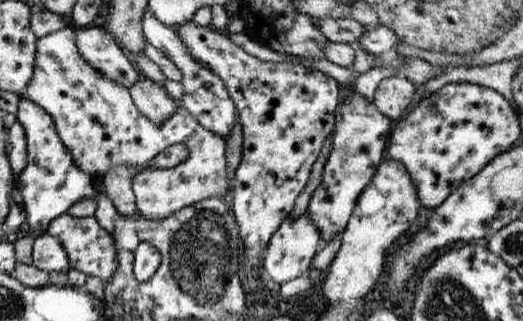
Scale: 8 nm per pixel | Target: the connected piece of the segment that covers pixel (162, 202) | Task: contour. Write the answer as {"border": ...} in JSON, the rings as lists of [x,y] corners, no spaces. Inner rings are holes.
{"border":[[[72,26],[37,38],[33,75],[21,97],[39,105],[51,115],[57,135],[71,152],[76,166],[85,173],[101,181],[104,172],[112,167],[134,167],[136,172],[132,177],[132,190],[138,212],[145,219],[165,219],[202,199],[228,197],[230,194],[231,185],[226,176],[226,140],[203,127],[180,103],[166,122],[160,126],[153,123],[132,103],[127,86],[105,77],[82,58],[76,44],[76,29]],[[175,143],[183,143],[187,147],[186,159],[171,168],[155,167],[153,159]]]}

